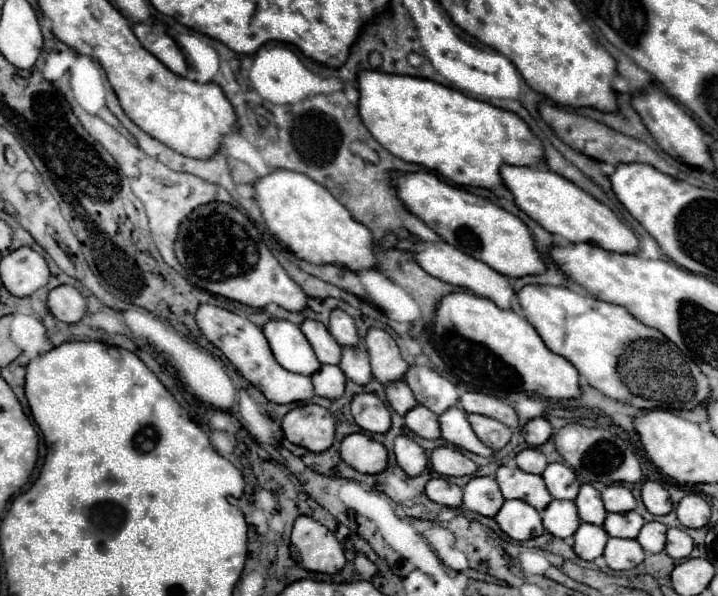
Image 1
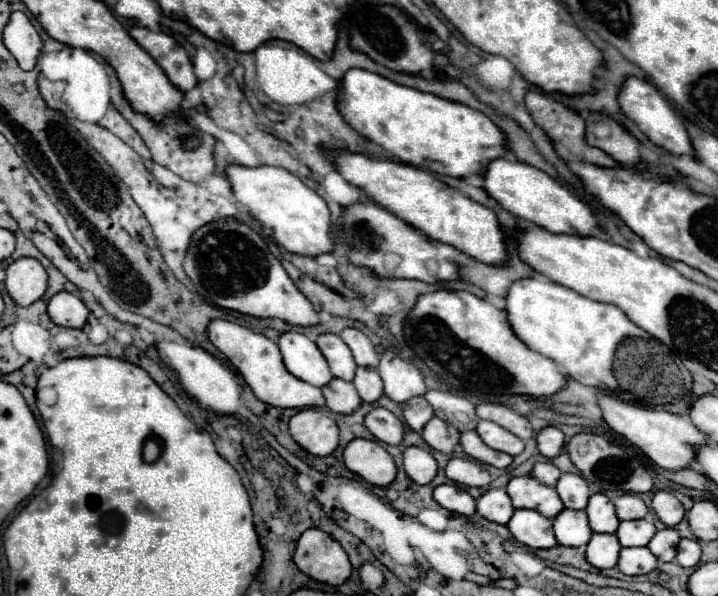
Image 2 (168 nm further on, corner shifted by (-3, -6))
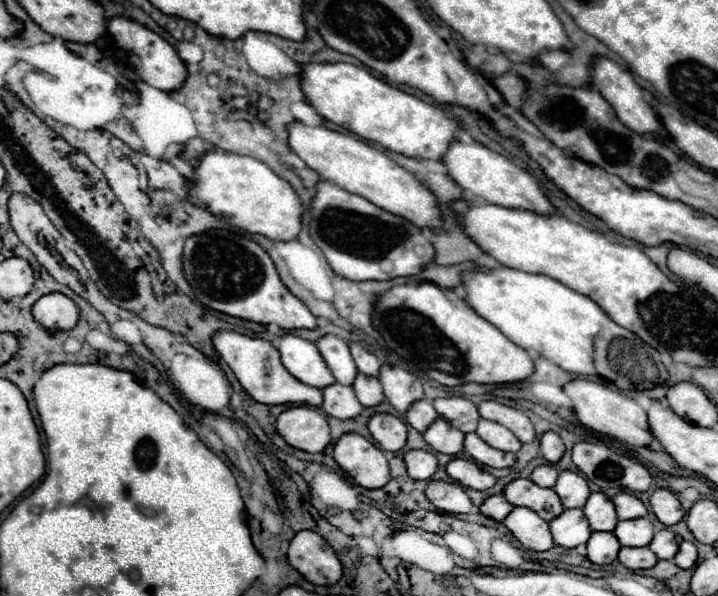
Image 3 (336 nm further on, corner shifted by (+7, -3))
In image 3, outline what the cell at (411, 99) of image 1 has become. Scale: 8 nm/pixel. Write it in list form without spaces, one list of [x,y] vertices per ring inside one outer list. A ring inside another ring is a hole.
[[[335,62],[335,64],[307,64],[305,76],[301,76],[301,88],[305,88],[305,96],[309,104],[329,122],[335,122],[341,128],[347,128],[349,132],[361,136],[363,140],[375,142],[395,154],[411,156],[411,158],[425,158],[425,160],[443,160],[449,146],[457,140],[455,132],[461,130],[461,120],[451,118],[443,108],[427,104],[399,88],[389,86],[387,82],[375,78],[365,68],[359,68],[355,64],[347,62]]]

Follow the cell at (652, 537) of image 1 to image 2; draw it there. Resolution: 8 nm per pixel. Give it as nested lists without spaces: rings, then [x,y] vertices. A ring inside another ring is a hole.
[[[663,529],[663,531],[657,531],[657,535],[651,539],[647,547],[659,561],[673,561],[677,557],[679,541],[681,537],[675,529]]]

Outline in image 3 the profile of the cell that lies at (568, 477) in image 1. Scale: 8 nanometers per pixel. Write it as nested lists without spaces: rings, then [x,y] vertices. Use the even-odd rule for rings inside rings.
[[[569,470],[559,474],[553,490],[561,498],[563,508],[583,508],[585,500],[591,494],[587,480],[581,474],[575,474],[575,472],[569,472]]]

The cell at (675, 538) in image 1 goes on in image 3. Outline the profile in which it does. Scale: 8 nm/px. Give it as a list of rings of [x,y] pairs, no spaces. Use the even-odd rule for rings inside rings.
[[[681,542],[679,546],[679,552],[675,554],[673,562],[679,566],[679,568],[693,568],[697,564],[697,548],[693,542]]]

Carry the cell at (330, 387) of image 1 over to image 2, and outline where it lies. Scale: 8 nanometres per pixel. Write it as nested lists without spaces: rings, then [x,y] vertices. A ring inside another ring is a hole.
[[[333,379],[329,385],[325,385],[323,395],[327,399],[327,407],[333,413],[341,413],[341,415],[351,415],[363,403],[359,399],[359,393],[355,391],[353,383],[343,381],[343,379]]]

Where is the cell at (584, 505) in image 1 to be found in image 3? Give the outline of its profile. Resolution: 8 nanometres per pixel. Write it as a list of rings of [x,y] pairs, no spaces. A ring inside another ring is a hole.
[[[593,492],[587,500],[587,504],[583,506],[583,512],[589,520],[591,530],[613,530],[617,524],[617,514],[613,508],[611,498],[607,498],[601,492]]]

